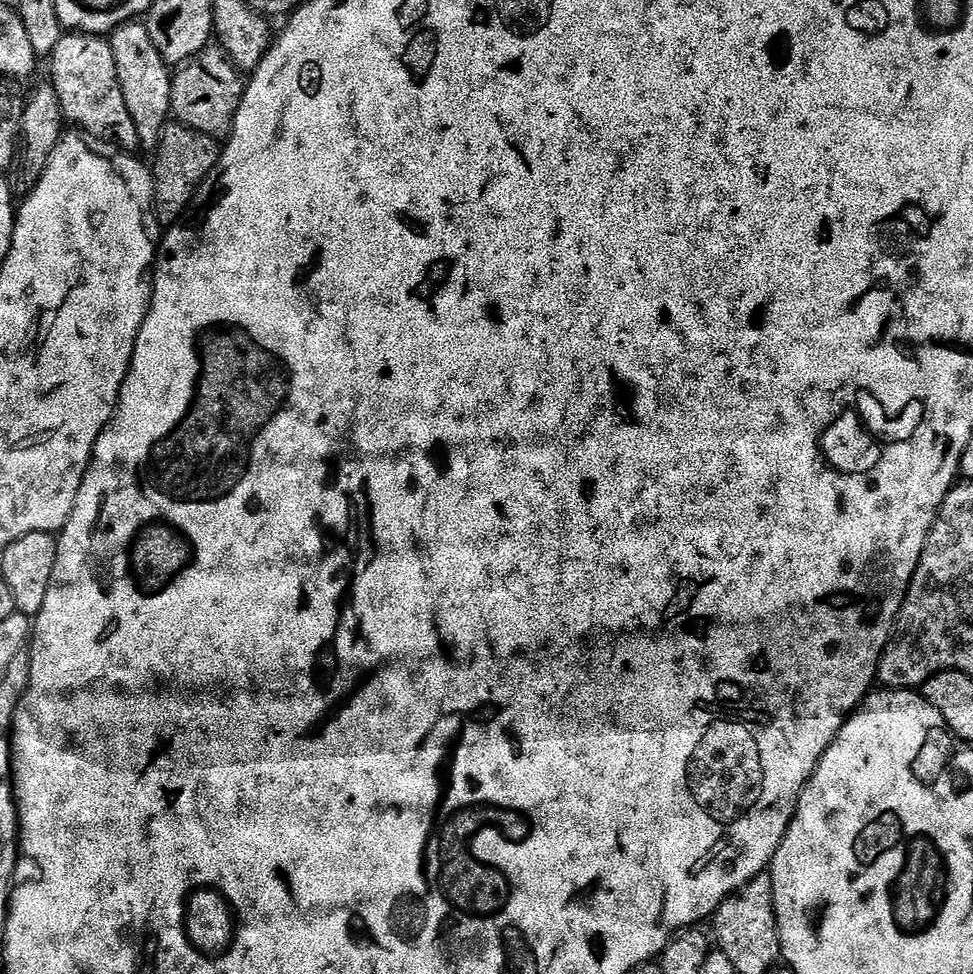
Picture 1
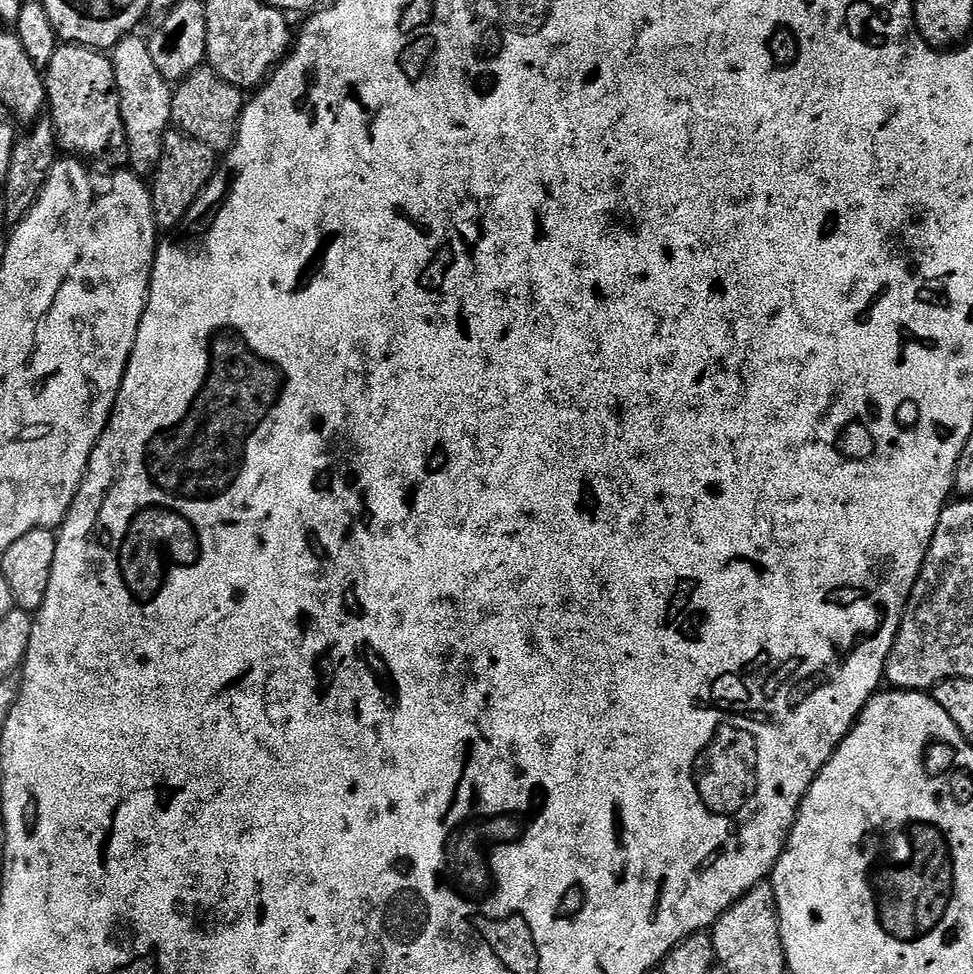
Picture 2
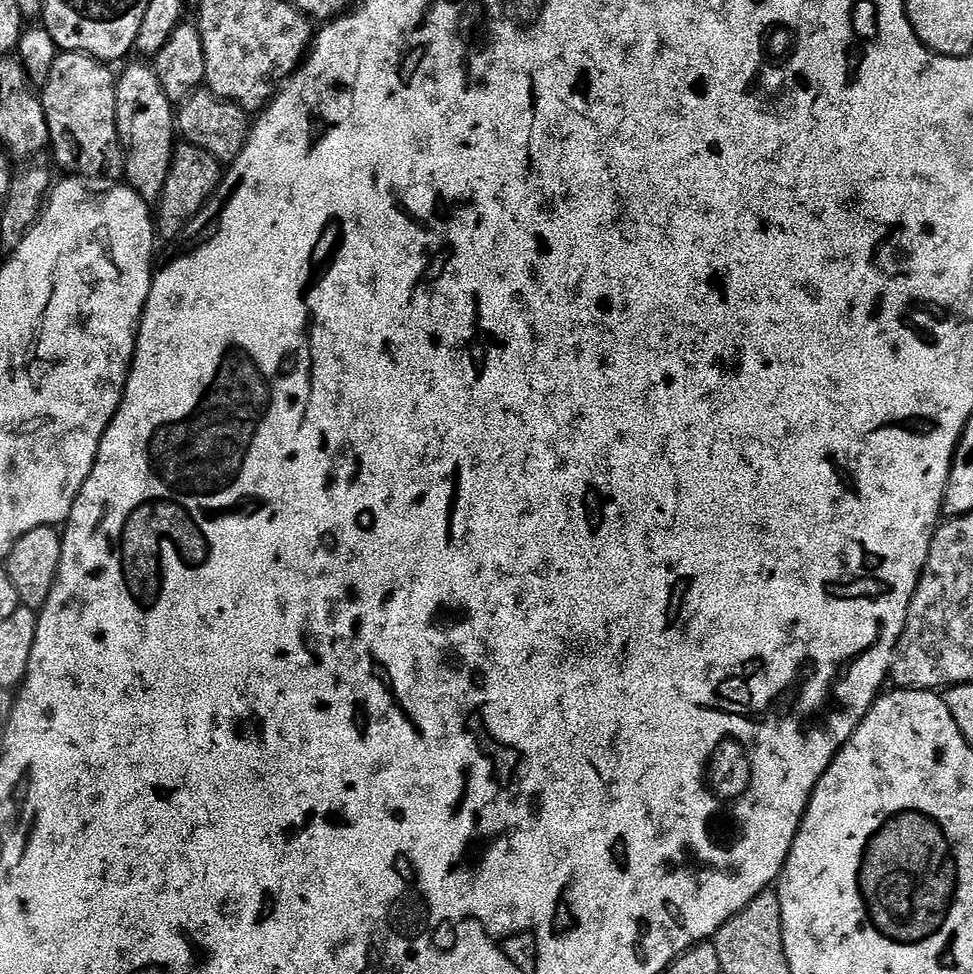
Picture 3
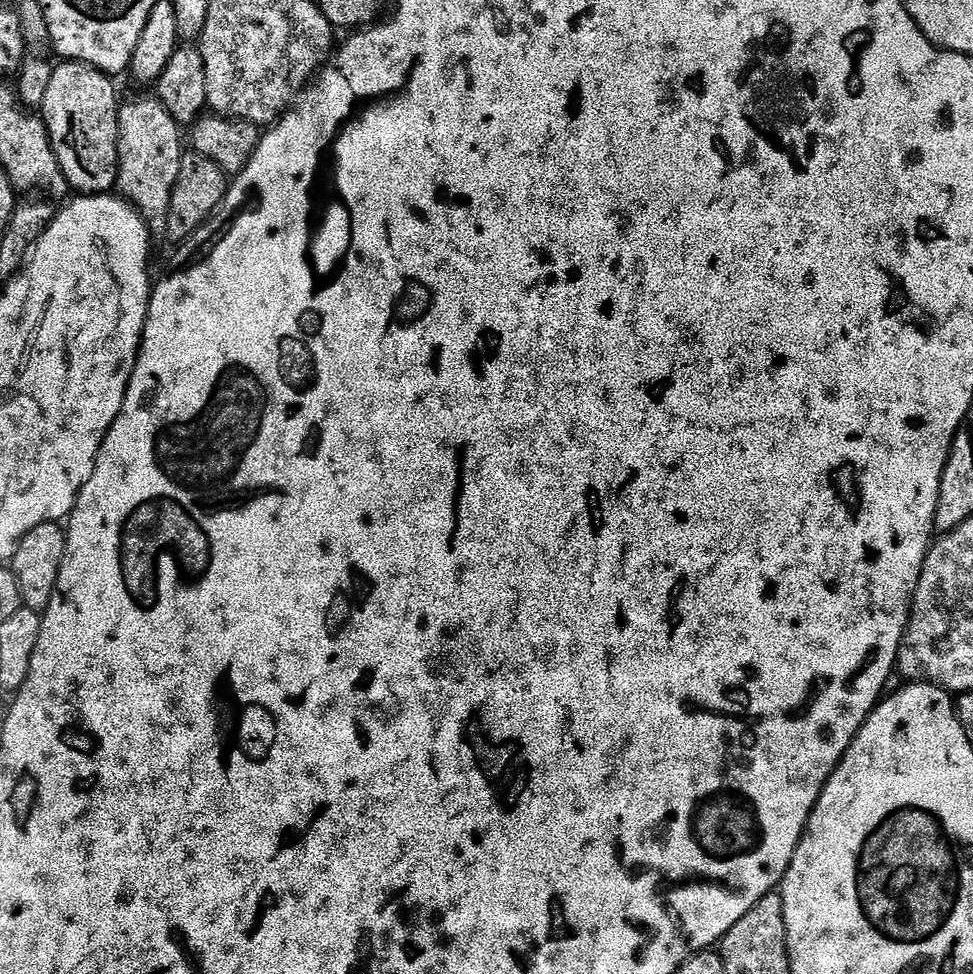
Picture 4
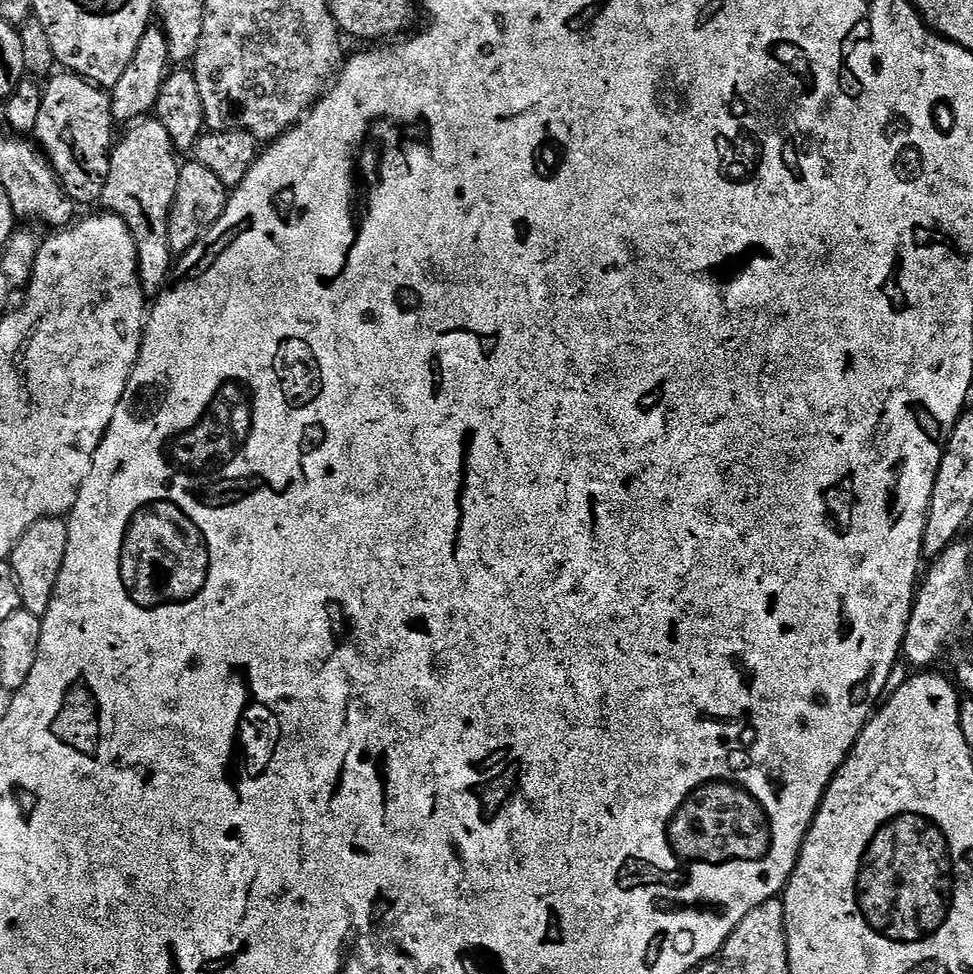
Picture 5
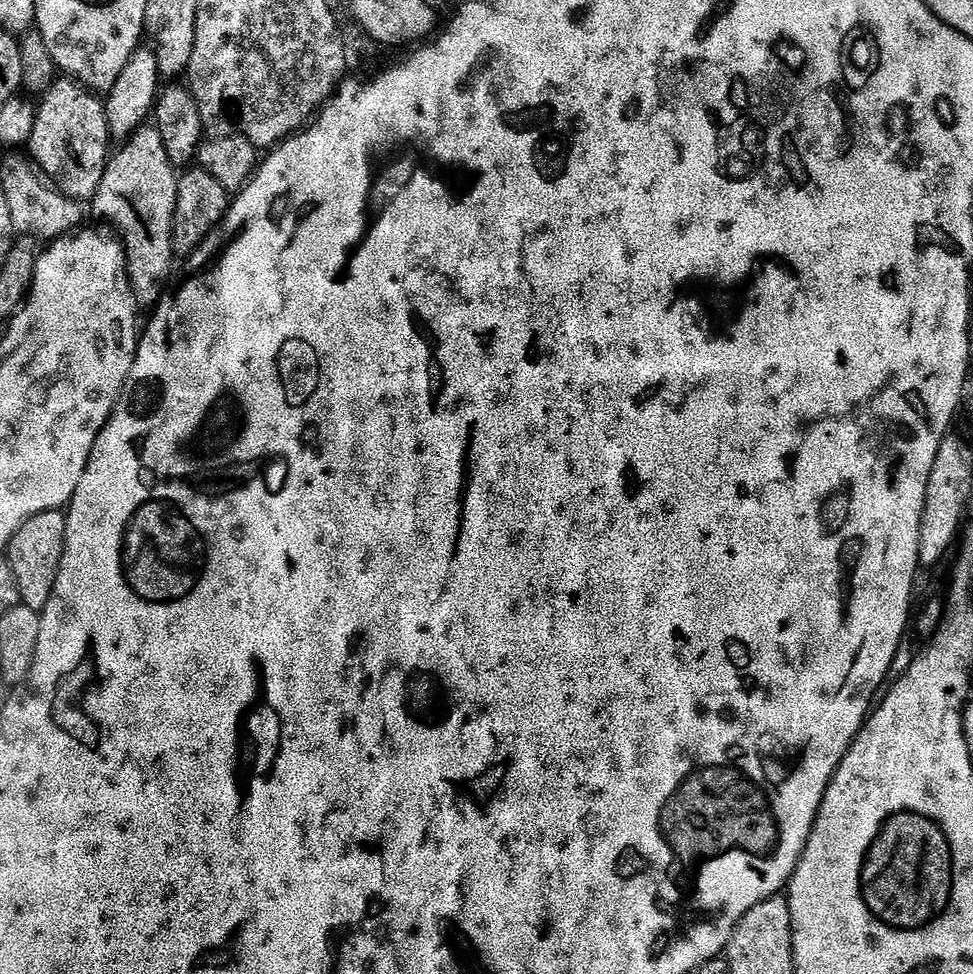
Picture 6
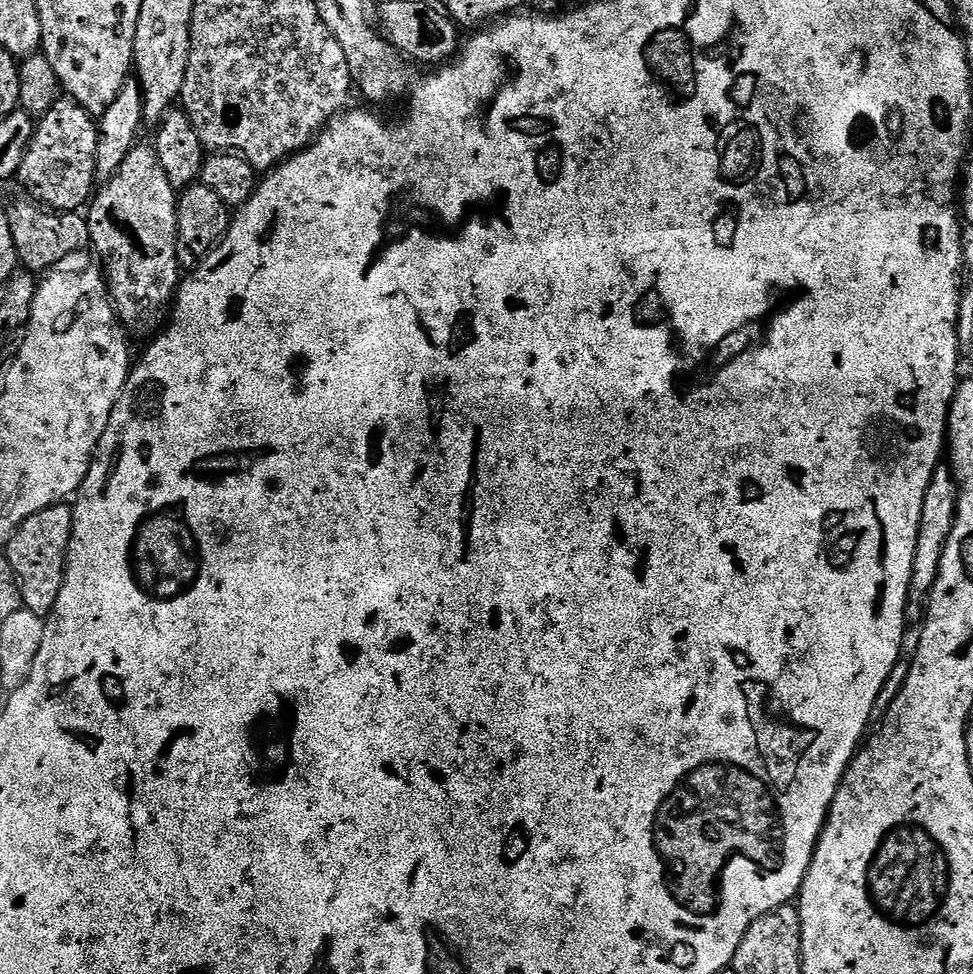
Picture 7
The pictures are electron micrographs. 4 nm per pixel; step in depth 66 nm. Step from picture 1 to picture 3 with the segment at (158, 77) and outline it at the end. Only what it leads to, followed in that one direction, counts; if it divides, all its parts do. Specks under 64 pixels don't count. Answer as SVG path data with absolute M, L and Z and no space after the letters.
M132 64L119 73L116 82L116 125L124 147L123 179L142 199L159 201L172 154L178 143L173 101L162 90L155 71L144 64Z

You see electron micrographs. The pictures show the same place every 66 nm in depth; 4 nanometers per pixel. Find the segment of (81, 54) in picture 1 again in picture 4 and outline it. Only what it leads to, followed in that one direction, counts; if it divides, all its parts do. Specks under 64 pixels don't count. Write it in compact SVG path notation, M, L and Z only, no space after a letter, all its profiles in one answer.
M64 60L57 63L50 74L50 87L42 109L42 119L50 134L52 149L60 167L63 183L68 183L76 194L108 194L116 188L118 176L118 118L121 101L116 100L113 77L107 72L99 72L77 60Z

